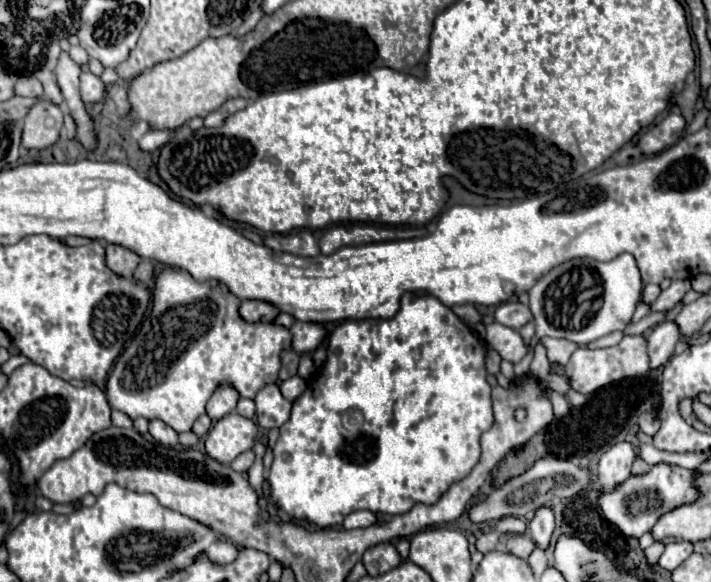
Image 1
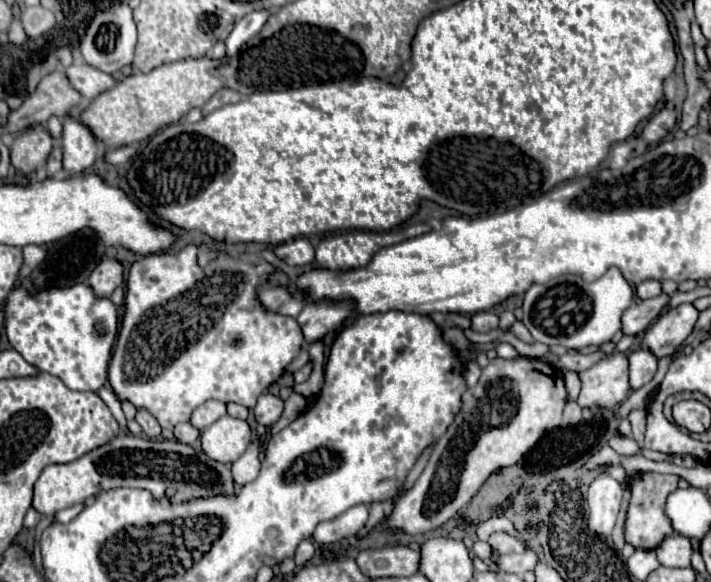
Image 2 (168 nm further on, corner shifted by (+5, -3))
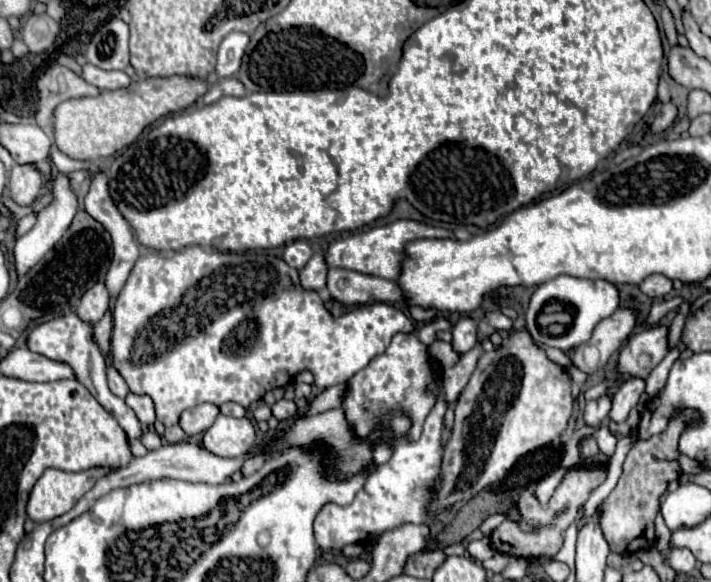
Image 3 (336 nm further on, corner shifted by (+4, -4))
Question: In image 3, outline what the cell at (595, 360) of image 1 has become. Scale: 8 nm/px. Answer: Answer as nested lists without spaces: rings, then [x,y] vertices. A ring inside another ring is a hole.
[[[602,396],[598,400],[588,400],[584,406],[584,422],[588,426],[596,426],[598,422],[602,422],[608,416],[610,408],[612,408],[610,396]]]

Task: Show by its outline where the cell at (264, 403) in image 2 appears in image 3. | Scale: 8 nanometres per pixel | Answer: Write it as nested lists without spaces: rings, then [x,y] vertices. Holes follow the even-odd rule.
[[[278,400],[274,406],[272,406],[272,416],[278,418],[280,422],[288,422],[296,416],[296,404],[292,400]]]

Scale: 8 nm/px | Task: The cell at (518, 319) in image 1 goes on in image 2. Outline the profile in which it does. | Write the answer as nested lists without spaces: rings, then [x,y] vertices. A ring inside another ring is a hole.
[[[475,313],[471,317],[471,331],[477,331],[477,333],[487,333],[491,329],[495,329],[499,325],[499,317],[493,315],[493,313]]]

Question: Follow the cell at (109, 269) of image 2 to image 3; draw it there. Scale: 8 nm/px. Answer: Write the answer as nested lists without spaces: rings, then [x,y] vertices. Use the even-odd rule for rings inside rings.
[[[100,280],[82,296],[76,312],[82,320],[96,324],[104,316],[104,312],[108,310],[108,304],[110,304],[110,292],[108,292],[104,280]]]

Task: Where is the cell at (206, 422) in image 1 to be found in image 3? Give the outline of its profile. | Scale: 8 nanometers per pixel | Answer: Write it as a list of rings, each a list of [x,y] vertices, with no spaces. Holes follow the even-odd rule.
[[[170,426],[170,428],[166,428],[164,438],[166,438],[166,442],[170,442],[170,444],[178,444],[178,442],[186,442],[186,440],[188,440],[186,432],[184,432],[180,426]]]

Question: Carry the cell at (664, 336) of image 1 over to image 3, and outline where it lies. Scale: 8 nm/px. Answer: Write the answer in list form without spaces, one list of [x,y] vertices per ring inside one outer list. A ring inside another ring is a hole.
[[[628,376],[612,398],[612,410],[608,414],[610,420],[616,424],[622,424],[628,412],[638,404],[638,398],[642,392],[644,392],[644,380],[638,376]]]

